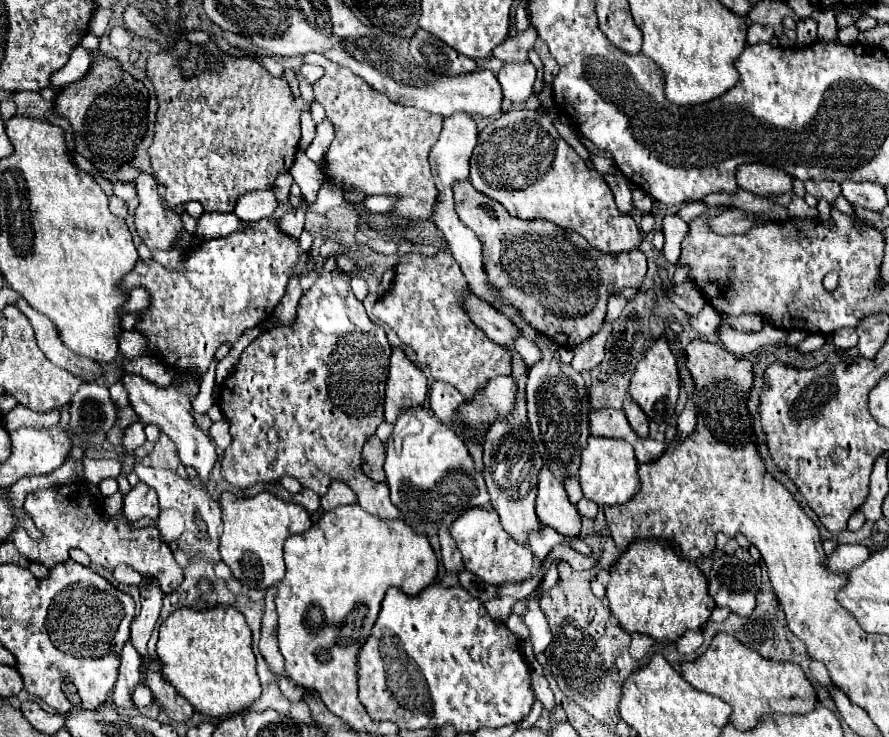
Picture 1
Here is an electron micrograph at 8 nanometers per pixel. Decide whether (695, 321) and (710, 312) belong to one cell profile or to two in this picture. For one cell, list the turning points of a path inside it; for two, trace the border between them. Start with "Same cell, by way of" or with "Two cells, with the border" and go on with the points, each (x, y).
Same cell, by way of (696, 323)

